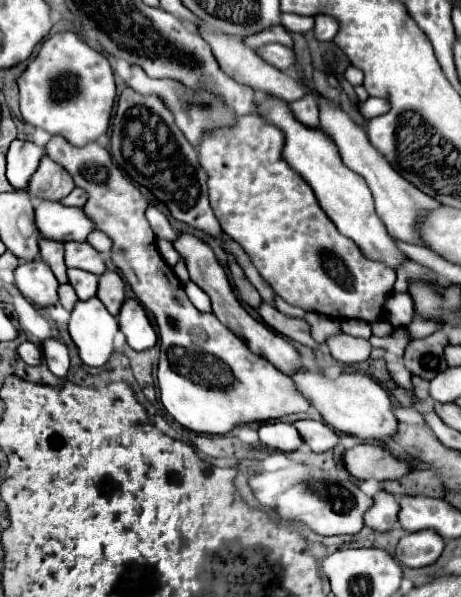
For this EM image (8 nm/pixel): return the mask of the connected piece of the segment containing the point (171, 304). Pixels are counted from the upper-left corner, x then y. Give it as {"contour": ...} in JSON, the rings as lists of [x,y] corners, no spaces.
{"contour":[[[54,135],[46,145],[46,155],[52,157],[56,163],[60,163],[72,175],[76,187],[88,193],[88,201],[82,207],[84,213],[92,217],[92,223],[96,225],[98,231],[106,233],[112,239],[112,263],[120,271],[126,285],[130,285],[140,305],[154,317],[154,323],[158,327],[158,339],[160,339],[160,365],[158,365],[160,401],[164,409],[182,427],[196,433],[226,435],[234,427],[244,423],[254,423],[254,421],[262,423],[262,421],[280,419],[284,415],[310,411],[310,403],[296,391],[290,377],[280,373],[270,361],[264,361],[264,357],[252,353],[248,345],[244,345],[244,341],[240,341],[240,337],[236,337],[212,313],[202,313],[190,303],[172,267],[164,263],[164,259],[156,249],[156,237],[150,229],[148,219],[144,217],[148,201],[138,191],[138,187],[112,163],[112,157],[104,147],[100,147],[96,141],[84,147],[74,147],[64,137]]]}

